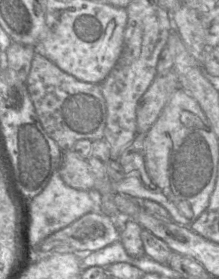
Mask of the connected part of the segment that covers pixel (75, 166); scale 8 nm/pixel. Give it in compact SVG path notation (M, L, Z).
M73 150L63 151L58 170L62 180L69 187L84 191L93 190L95 179L87 160Z

